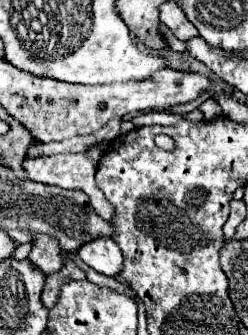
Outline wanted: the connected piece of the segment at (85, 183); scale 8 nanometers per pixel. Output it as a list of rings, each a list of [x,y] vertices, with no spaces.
[[[48,155],[24,161],[22,167],[28,171],[32,181],[58,185],[64,189],[84,189],[92,201],[94,211],[104,221],[112,221],[116,209],[112,209],[112,203],[104,197],[94,181],[96,161],[88,159],[86,155]]]

